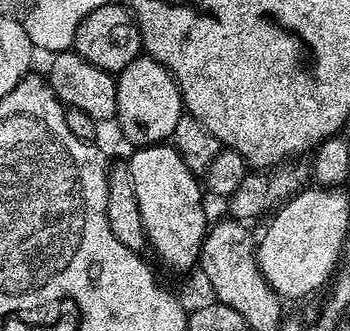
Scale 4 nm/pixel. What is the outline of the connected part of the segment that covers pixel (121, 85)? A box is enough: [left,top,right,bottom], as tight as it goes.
[116,54,184,146]

